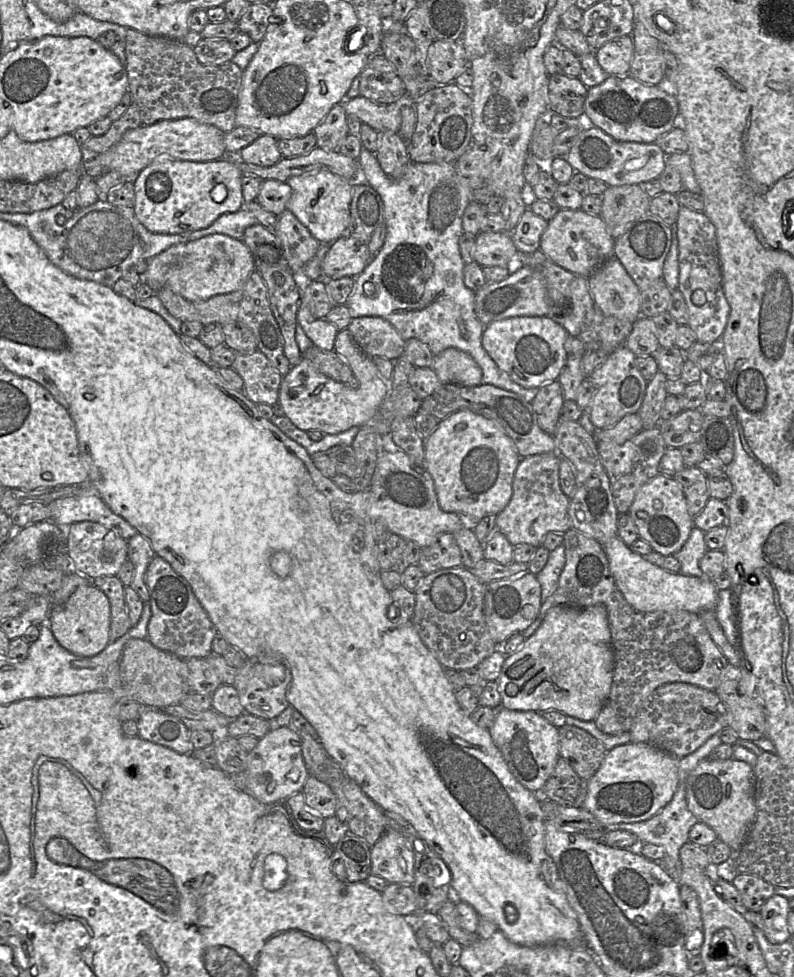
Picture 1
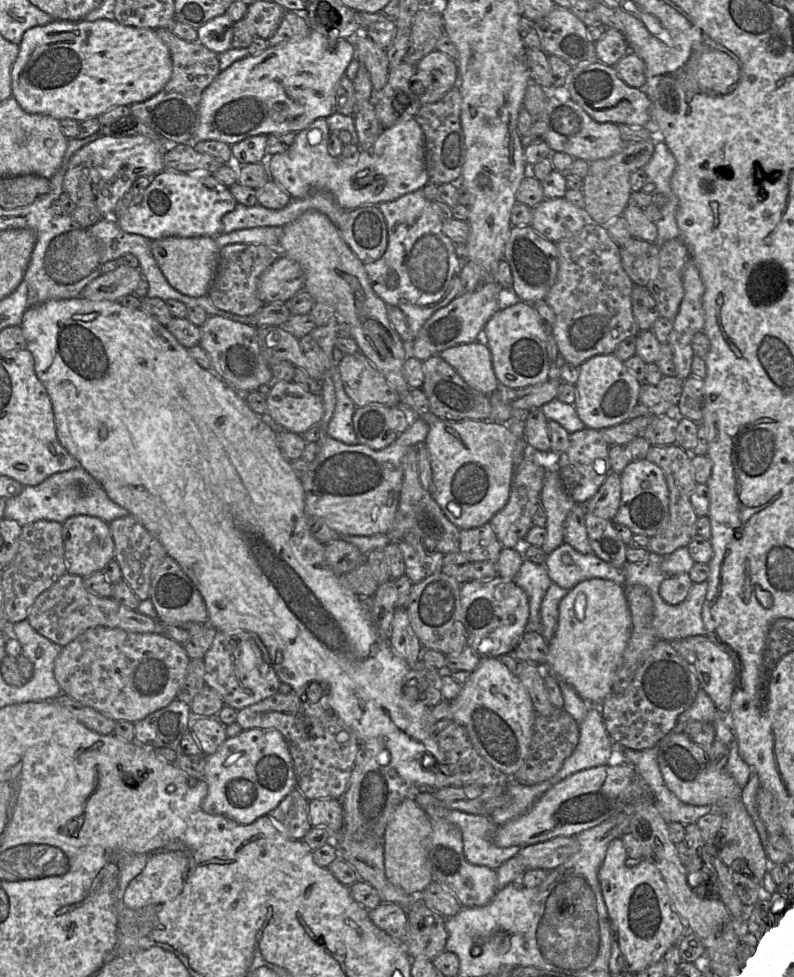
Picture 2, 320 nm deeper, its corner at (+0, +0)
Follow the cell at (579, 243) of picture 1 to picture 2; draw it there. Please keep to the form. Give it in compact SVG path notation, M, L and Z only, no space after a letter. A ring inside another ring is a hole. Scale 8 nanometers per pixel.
M544 199L532 208L531 226L544 238L556 243L569 238L585 225L595 223L584 208L579 208L567 199Z

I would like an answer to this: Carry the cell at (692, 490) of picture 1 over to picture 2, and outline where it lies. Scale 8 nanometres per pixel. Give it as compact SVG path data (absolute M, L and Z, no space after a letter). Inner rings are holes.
M677 443L665 446L652 445L646 459L658 465L664 472L669 490L669 520L666 527L659 534L649 537L647 549L659 555L669 555L678 548L687 547L696 536L696 522L698 515L691 503L691 496L697 485L693 477L692 454Z

